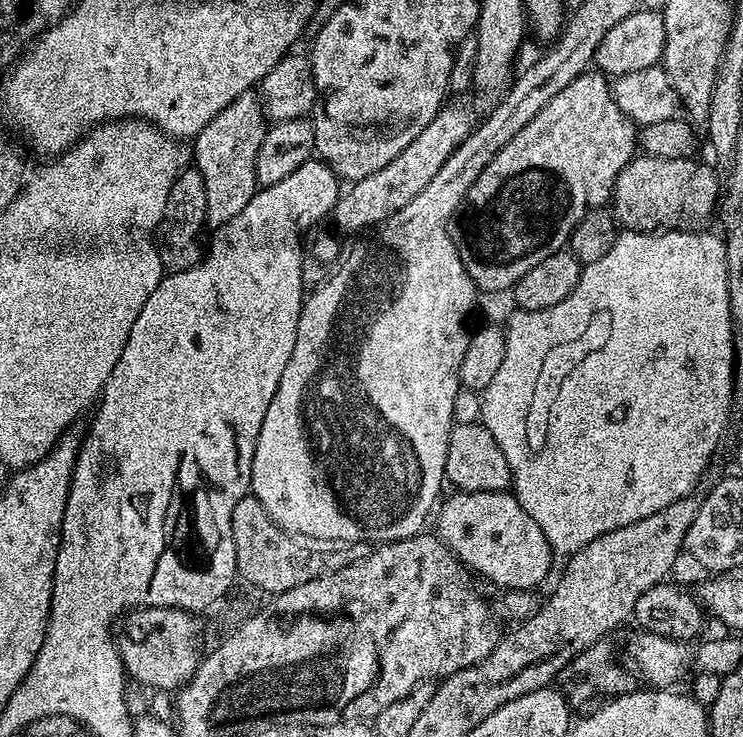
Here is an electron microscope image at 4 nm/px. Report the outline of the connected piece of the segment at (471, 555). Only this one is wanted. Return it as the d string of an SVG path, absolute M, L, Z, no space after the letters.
M511 491L503 492L460 492L445 506L441 507L440 529L438 535L440 541L463 563L465 567L475 573L481 572L488 580L501 584L504 590L525 590L524 588L536 588L548 576L552 568L552 556L554 549L542 534L542 526L530 518L515 495Z

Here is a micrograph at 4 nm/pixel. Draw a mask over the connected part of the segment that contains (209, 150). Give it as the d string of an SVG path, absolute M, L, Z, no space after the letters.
M255 91L243 92L226 110L222 110L194 138L194 166L202 174L206 190L206 224L209 229L221 228L234 214L246 207L258 190L256 159L266 144L270 124L264 115L264 105Z

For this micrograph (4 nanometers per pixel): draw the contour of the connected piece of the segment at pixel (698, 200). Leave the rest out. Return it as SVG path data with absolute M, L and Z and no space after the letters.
M637 155L618 174L616 187L612 190L610 201L611 211L617 221L629 232L675 232L677 230L696 230L701 227L700 220L715 213L718 201L722 196L722 180L708 164L699 164L699 159L685 158L654 158L653 156Z

